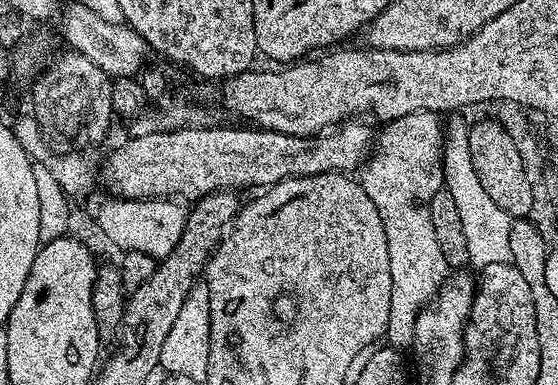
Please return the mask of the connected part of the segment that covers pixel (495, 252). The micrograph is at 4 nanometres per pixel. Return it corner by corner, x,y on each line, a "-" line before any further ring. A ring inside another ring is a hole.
458,115
451,116
450,119
444,129
442,179
444,187
456,203
460,227
464,227
464,243
468,243
469,264
481,267
488,263
507,263
510,260
508,233
512,219
488,196
488,191
484,191
480,177
476,175
476,167
472,167
472,151
468,151
470,130
467,122
462,122

